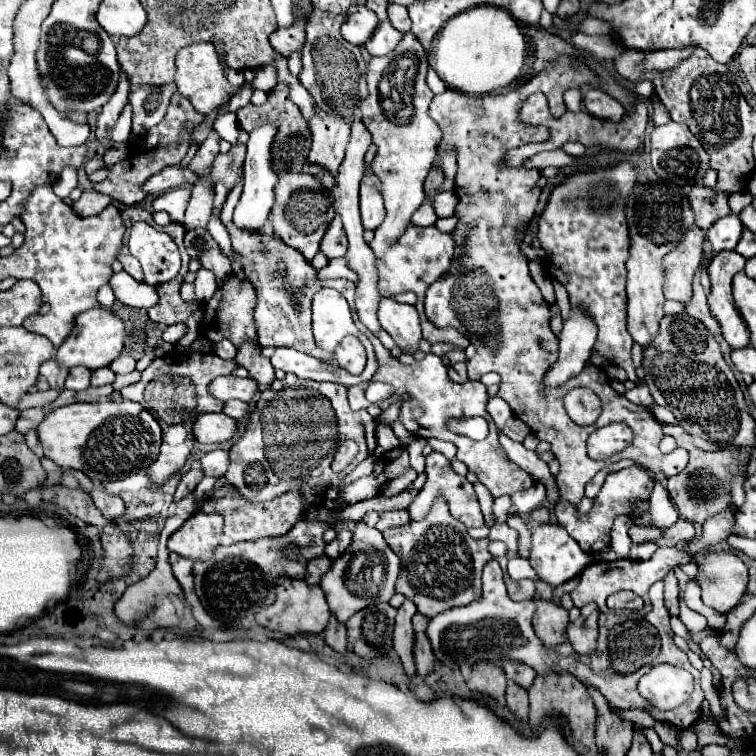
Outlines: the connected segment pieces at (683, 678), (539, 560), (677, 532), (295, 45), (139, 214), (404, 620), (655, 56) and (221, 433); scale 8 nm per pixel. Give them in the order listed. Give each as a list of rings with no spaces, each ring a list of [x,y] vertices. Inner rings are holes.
[[[653,665],[647,675],[639,679],[639,695],[655,709],[669,711],[685,703],[693,693],[693,675],[673,665]]]
[[[547,523],[547,525],[535,525],[529,563],[531,563],[531,567],[535,569],[535,573],[539,575],[541,581],[549,583],[551,587],[557,587],[557,585],[563,585],[567,581],[579,577],[581,571],[591,563],[591,555],[581,551],[581,547],[575,543],[575,539],[571,539],[567,535],[565,527]]]
[[[679,519],[673,527],[663,529],[663,535],[659,539],[655,539],[655,543],[657,543],[657,547],[675,547],[675,545],[681,545],[683,541],[687,541],[687,535],[695,535],[693,525],[689,521]],[[685,523],[689,525],[689,529],[683,529]]]
[[[303,19],[301,23],[295,23],[293,27],[287,27],[287,29],[277,29],[273,35],[271,35],[271,47],[281,53],[285,59],[293,53],[293,51],[299,51],[303,47],[303,41],[305,41],[305,31],[303,31]]]
[[[123,209],[121,211],[121,217],[123,217],[123,221],[125,221],[127,227],[131,227],[135,221],[145,221],[149,225],[155,225],[151,213],[145,211],[145,209]]]
[[[407,599],[399,611],[397,611],[397,619],[395,619],[395,633],[393,633],[393,649],[397,651],[403,669],[407,673],[407,677],[415,677],[415,661],[413,661],[413,643],[415,643],[415,631],[411,627],[411,617],[415,615],[415,605]]]
[[[687,45],[683,49],[663,49],[663,51],[651,51],[647,53],[645,59],[645,67],[647,69],[671,69],[677,67],[679,63],[683,63],[685,59],[689,59],[693,55],[697,45]]]
[[[205,413],[195,421],[193,435],[199,443],[225,443],[237,431],[237,421],[225,413]]]

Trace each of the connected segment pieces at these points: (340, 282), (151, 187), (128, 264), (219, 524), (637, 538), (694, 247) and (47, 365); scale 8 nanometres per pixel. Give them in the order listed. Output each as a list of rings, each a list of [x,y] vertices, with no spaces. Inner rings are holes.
[[[229,223],[229,235],[235,249],[235,263],[247,271],[247,279],[253,283],[257,291],[257,309],[255,309],[255,325],[257,325],[257,341],[261,347],[293,347],[301,353],[307,353],[311,357],[317,357],[319,361],[327,363],[327,353],[319,351],[313,341],[311,333],[311,297],[317,289],[322,287],[334,287],[341,293],[341,286],[355,286],[351,281],[344,279],[320,280],[317,279],[317,271],[299,255],[299,251],[287,247],[285,243],[279,243],[275,237],[267,235],[247,235],[247,231],[239,231]],[[299,283],[307,283],[307,291],[303,291],[301,305],[293,305],[293,297],[289,291],[295,291]]]
[[[183,165],[165,167],[159,173],[151,175],[147,179],[147,183],[143,183],[143,191],[157,197],[165,191],[171,191],[171,189],[177,189],[177,187],[183,187],[183,185],[189,185],[189,183],[195,183],[195,181],[197,181],[197,175]]]
[[[123,245],[123,249],[119,251],[119,257],[117,257],[121,263],[123,263],[123,269],[139,283],[143,283],[143,271],[139,271],[139,263],[129,255],[129,249],[127,245]]]
[[[195,511],[181,529],[177,529],[169,541],[169,551],[193,559],[193,561],[207,561],[221,545],[223,535],[223,517],[221,515],[207,515],[203,511]]]
[[[631,525],[629,529],[629,537],[633,543],[643,543],[647,539],[655,539],[659,535],[657,529],[651,529],[651,527],[639,527],[639,525]]]
[[[693,227],[685,235],[683,243],[679,243],[679,247],[665,255],[665,299],[679,301],[683,305],[691,303],[691,281],[703,257],[703,233],[699,231],[701,229]]]
[[[49,359],[41,365],[41,375],[49,381],[51,389],[65,389],[65,379],[67,379],[69,369],[61,367],[55,359]]]

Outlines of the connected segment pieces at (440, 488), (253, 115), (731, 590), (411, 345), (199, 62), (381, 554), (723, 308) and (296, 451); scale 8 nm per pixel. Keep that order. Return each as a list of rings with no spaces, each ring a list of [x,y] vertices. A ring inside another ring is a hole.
[[[437,451],[429,453],[429,455],[425,457],[425,473],[427,473],[427,483],[425,483],[425,487],[421,489],[421,493],[415,497],[415,501],[413,501],[411,507],[409,507],[409,515],[411,515],[413,521],[425,519],[427,513],[429,513],[429,509],[431,509],[431,505],[433,505],[433,501],[435,501],[437,497],[443,497],[443,499],[447,501],[447,505],[449,505],[449,513],[451,513],[457,521],[461,521],[467,529],[469,529],[469,527],[483,527],[483,525],[485,525],[483,513],[481,513],[481,509],[479,509],[479,501],[477,501],[477,495],[475,495],[473,485],[471,485],[465,477],[457,475],[457,473],[451,469],[451,463],[447,461],[445,455],[441,455],[441,453],[437,453]]]
[[[283,81],[277,83],[269,91],[269,97],[267,97],[267,101],[263,105],[257,107],[257,105],[249,103],[247,107],[239,109],[237,111],[237,123],[247,133],[251,133],[261,123],[275,125],[277,133],[275,133],[273,143],[271,143],[271,163],[273,163],[273,169],[279,175],[287,173],[287,171],[303,171],[303,165],[307,163],[307,155],[309,155],[309,149],[311,149],[311,131],[309,131],[309,125],[303,119],[299,107],[289,99],[289,85],[287,83],[283,83]]]
[[[707,551],[699,569],[699,583],[703,589],[703,603],[717,613],[729,613],[745,593],[749,571],[745,563],[731,551]]]
[[[383,297],[379,303],[379,323],[393,337],[403,353],[417,353],[423,337],[419,315],[413,305],[397,303],[389,297]]]
[[[195,43],[195,45],[189,45],[189,47],[183,47],[177,55],[177,73],[175,73],[175,85],[177,85],[177,91],[191,101],[191,105],[195,107],[195,111],[203,113],[203,115],[209,115],[211,111],[223,107],[223,103],[227,99],[231,99],[235,93],[239,93],[241,87],[235,87],[227,81],[225,77],[225,71],[221,67],[221,61],[219,61],[219,55],[215,51],[215,47],[211,43]]]
[[[359,521],[353,531],[351,547],[331,565],[331,571],[321,579],[321,589],[325,593],[331,613],[341,623],[347,623],[357,611],[375,603],[387,603],[395,595],[399,565],[399,557],[389,549],[381,531],[377,531],[375,527],[367,527],[363,521]]]
[[[719,251],[709,263],[711,277],[711,293],[709,293],[709,309],[711,315],[719,321],[723,339],[731,345],[731,349],[741,349],[749,345],[749,331],[733,303],[731,295],[731,279],[735,273],[743,271],[745,257],[737,251]]]
[[[287,373],[285,379],[273,381],[261,393],[243,437],[229,451],[231,465],[225,477],[251,503],[271,501],[309,481],[317,487],[339,487],[349,471],[377,449],[375,427],[375,419],[365,409],[353,415],[345,385],[317,383]],[[347,439],[359,445],[359,457],[339,475],[329,465],[337,447]]]

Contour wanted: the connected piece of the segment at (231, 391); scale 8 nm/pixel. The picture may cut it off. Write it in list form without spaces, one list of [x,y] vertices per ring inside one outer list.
[[[227,375],[227,377],[215,377],[213,383],[209,385],[209,393],[227,403],[227,401],[233,401],[233,399],[239,399],[239,401],[245,401],[249,403],[253,399],[253,395],[257,393],[257,383],[253,379],[241,379],[241,377],[233,377],[233,375]]]

